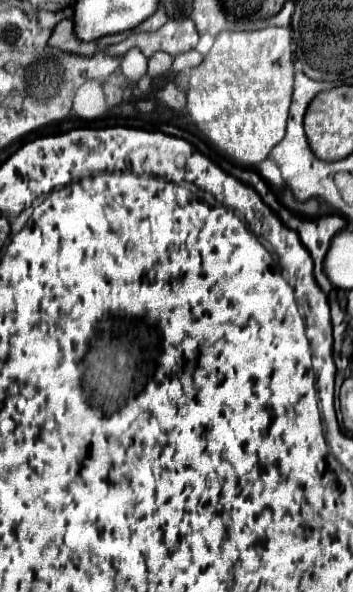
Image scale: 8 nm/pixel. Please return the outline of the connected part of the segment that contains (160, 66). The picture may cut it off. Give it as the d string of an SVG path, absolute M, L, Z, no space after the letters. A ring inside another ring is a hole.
M157 52L155 56L149 58L149 76L157 78L163 76L165 72L171 72L171 64L173 64L173 56L167 52Z

